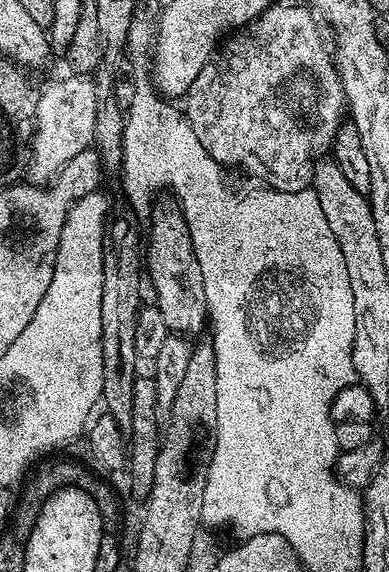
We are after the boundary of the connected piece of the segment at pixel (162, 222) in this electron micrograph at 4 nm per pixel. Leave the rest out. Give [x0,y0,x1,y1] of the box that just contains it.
[144,200,208,336]

